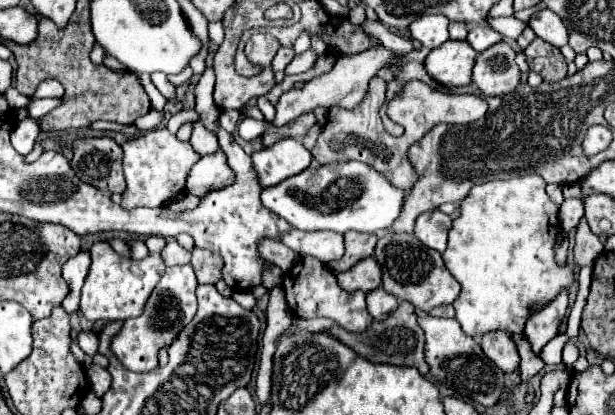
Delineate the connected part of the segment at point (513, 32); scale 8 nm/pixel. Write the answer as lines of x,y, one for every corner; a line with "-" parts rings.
508,16
508,18
486,18
486,22
488,22
488,26
492,26
496,32
500,32
506,38
518,38
520,32
526,28
526,24
516,20
514,16

